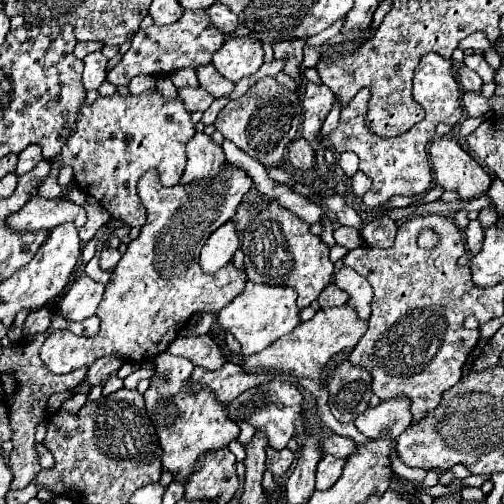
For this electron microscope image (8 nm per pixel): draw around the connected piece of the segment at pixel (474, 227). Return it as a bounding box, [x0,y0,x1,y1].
[466,220,484,256]

